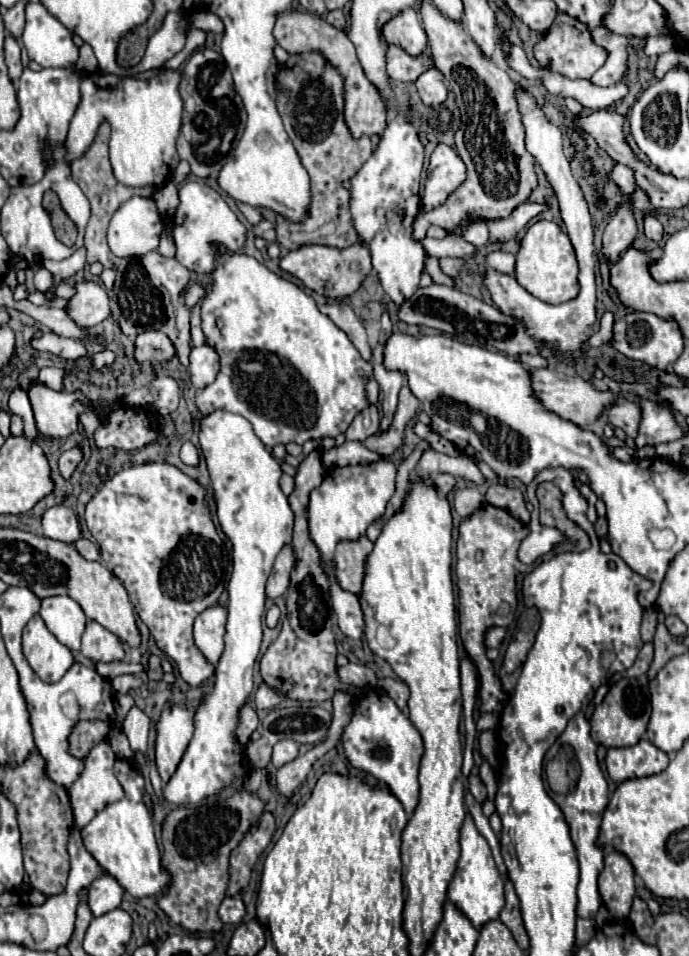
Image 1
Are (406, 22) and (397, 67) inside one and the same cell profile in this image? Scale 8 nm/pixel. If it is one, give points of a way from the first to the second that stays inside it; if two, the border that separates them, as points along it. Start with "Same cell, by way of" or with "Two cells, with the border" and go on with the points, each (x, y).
Two cells, with the border (389, 45), (402, 48), (410, 56), (418, 57), (428, 53)

